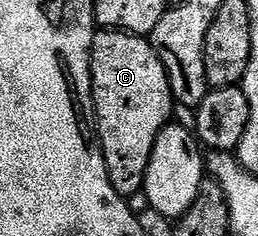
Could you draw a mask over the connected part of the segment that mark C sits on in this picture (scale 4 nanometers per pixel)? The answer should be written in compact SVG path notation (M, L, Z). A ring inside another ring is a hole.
M105 30L105 33L98 35L93 41L93 95L95 97L95 108L99 113L99 120L105 124L110 124L113 127L113 132L117 135L117 140L121 143L121 160L125 163L125 168L129 172L144 173L149 167L149 161L152 157L154 147L163 131L163 129L170 123L169 111L173 108L173 88L169 85L169 72L165 69L165 64L161 61L162 53L158 51L152 43L148 44L146 37L141 34L134 34L128 30Z

